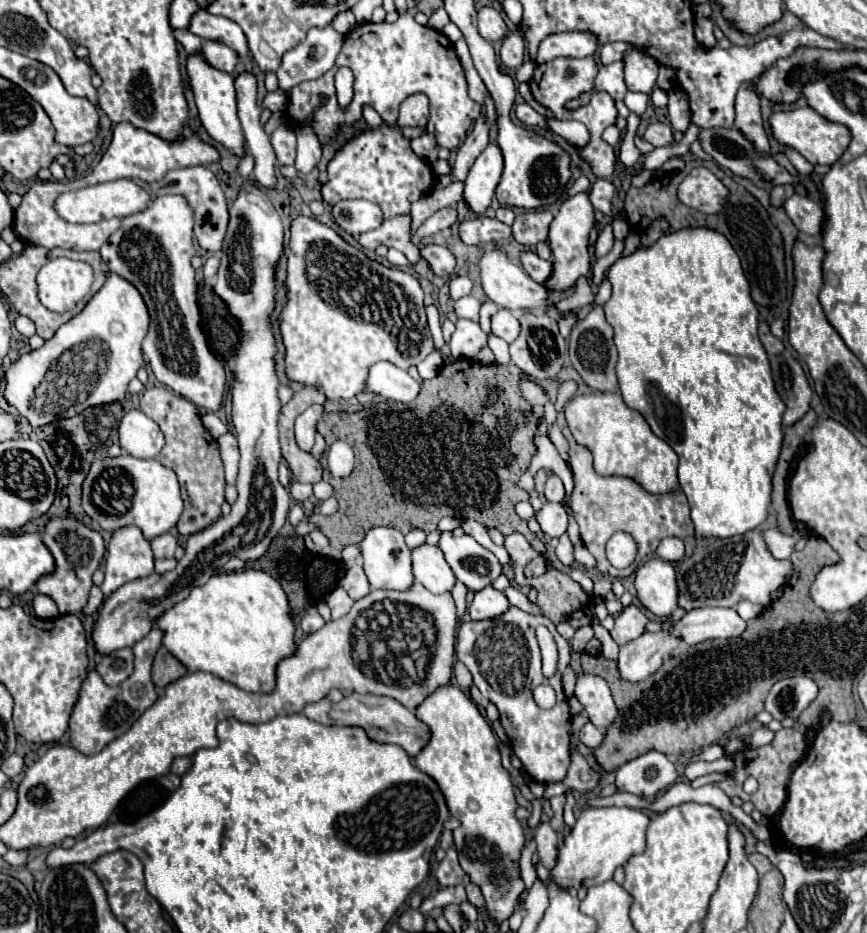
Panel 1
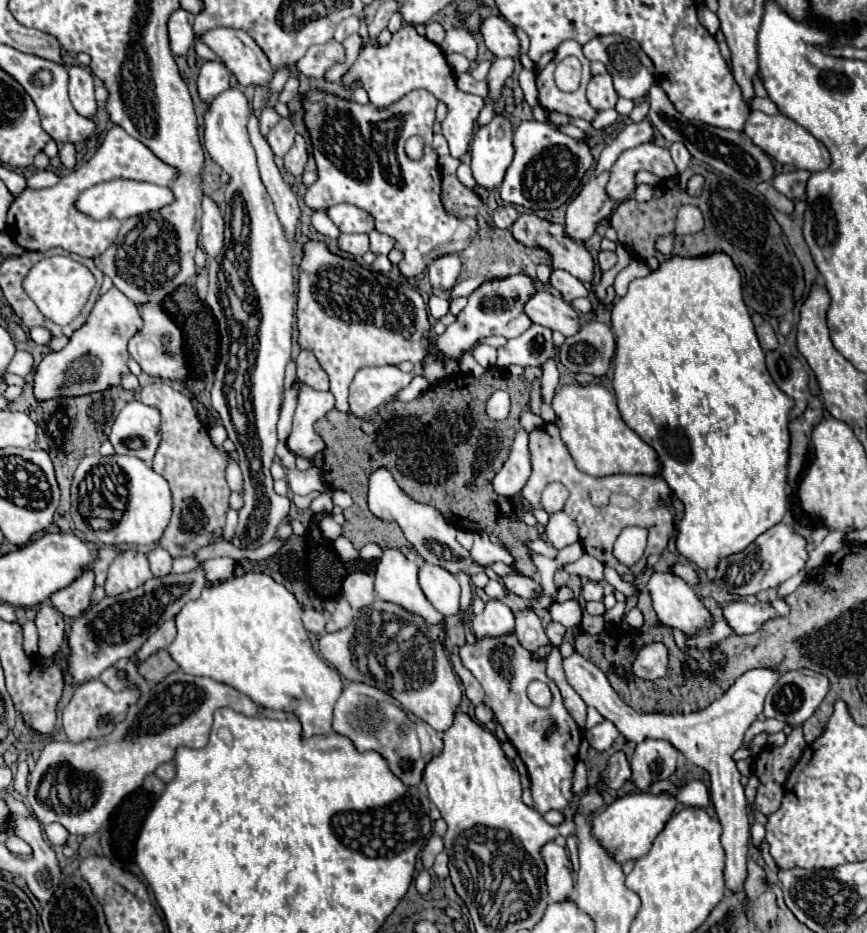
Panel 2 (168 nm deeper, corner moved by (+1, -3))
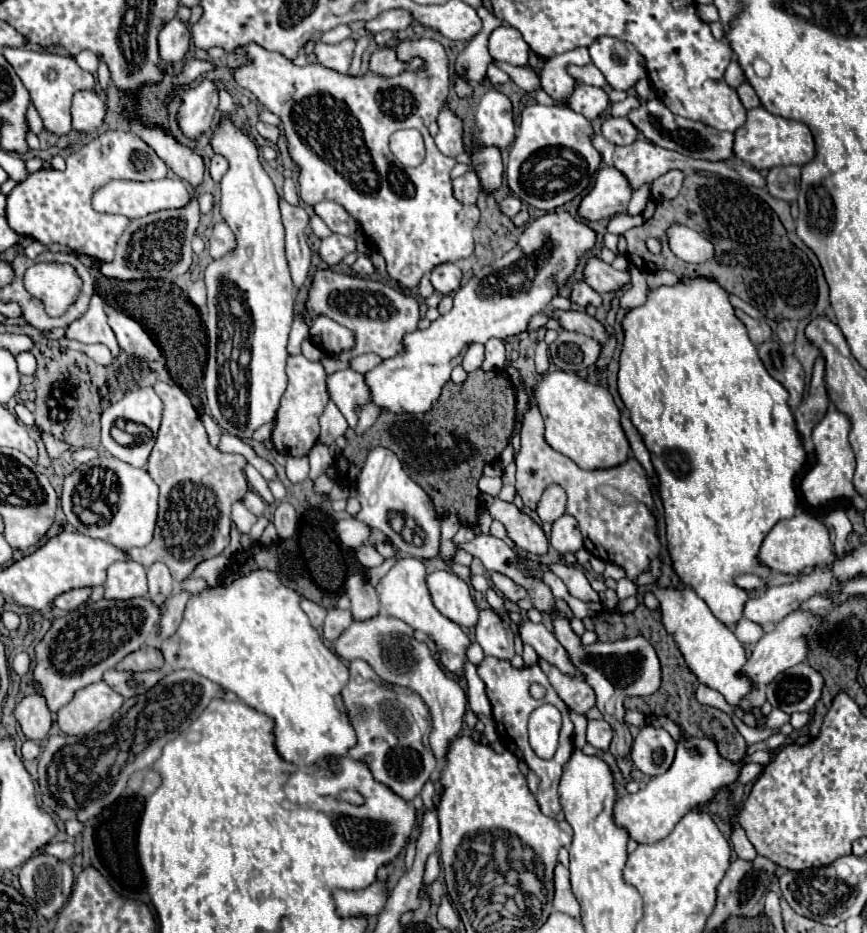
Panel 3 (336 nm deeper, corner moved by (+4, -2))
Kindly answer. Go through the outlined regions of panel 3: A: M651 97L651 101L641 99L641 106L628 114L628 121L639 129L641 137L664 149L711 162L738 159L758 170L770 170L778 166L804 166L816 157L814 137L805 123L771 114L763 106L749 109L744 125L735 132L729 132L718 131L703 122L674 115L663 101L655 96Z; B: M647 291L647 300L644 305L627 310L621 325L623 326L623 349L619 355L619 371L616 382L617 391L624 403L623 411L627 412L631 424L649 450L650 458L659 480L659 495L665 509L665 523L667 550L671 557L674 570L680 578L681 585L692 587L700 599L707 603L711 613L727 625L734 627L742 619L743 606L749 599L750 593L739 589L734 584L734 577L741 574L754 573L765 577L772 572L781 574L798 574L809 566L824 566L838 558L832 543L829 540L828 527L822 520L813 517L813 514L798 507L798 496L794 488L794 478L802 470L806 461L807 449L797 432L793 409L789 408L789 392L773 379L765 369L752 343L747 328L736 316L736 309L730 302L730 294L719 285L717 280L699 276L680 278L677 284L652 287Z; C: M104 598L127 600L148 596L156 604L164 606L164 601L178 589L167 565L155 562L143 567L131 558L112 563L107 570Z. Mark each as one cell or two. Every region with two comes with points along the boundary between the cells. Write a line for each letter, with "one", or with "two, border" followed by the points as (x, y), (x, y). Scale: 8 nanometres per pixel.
A: two, border (734, 132), (732, 151), (737, 158)
B: two, border (799, 508), (788, 518), (779, 520), (762, 538), (757, 551), (757, 559), (771, 572)
C: two, border (146, 568), (145, 575), (148, 595)

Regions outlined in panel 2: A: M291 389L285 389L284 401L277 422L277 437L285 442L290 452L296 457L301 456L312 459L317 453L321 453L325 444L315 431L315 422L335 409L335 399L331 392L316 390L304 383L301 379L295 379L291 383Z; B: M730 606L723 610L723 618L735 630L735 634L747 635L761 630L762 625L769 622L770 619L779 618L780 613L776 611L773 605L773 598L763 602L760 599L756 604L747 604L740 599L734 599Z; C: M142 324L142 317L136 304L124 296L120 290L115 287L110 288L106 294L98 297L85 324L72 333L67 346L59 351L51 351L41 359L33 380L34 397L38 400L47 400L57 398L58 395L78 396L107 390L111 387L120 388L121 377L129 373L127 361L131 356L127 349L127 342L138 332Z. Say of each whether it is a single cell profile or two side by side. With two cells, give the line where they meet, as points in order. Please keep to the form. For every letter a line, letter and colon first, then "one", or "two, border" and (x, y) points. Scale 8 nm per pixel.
A: two, border (292, 387), (295, 391), (296, 404), (292, 423), (285, 441)
B: one
C: one

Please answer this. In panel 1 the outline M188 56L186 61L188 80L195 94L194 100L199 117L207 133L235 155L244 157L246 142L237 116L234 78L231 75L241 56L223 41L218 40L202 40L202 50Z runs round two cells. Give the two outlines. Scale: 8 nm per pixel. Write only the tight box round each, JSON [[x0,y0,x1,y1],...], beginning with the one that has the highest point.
[[200,40,241,74],[187,53,246,157]]

